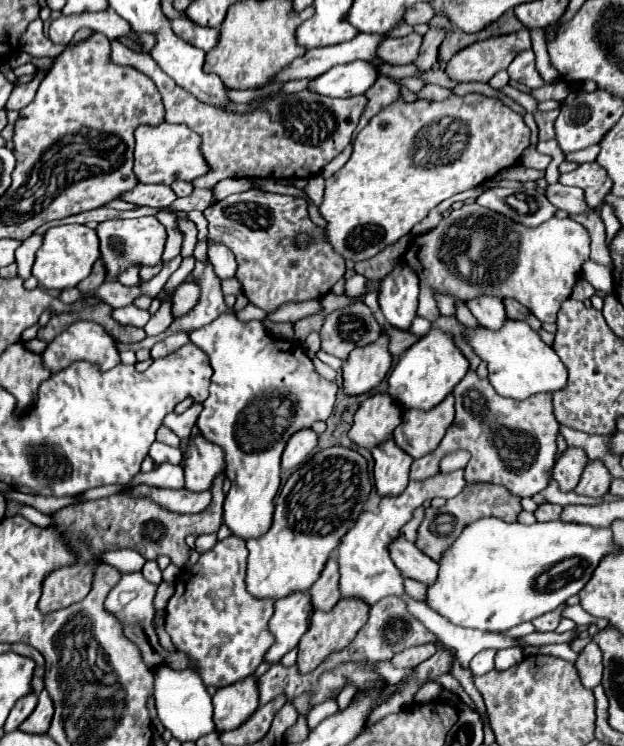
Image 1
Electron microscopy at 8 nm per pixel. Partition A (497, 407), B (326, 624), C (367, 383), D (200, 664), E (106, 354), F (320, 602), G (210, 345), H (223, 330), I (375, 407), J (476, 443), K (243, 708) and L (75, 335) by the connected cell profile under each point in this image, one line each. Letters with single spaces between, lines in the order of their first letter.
A J
B
C
D
E L
F
G H
I
K

